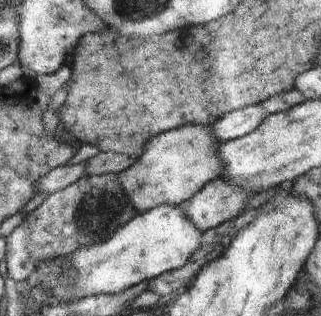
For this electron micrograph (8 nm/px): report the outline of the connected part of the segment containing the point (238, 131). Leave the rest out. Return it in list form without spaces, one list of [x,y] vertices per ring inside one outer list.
[[[261,104],[233,110],[217,120],[213,131],[219,142],[234,140],[255,131],[269,114]]]

